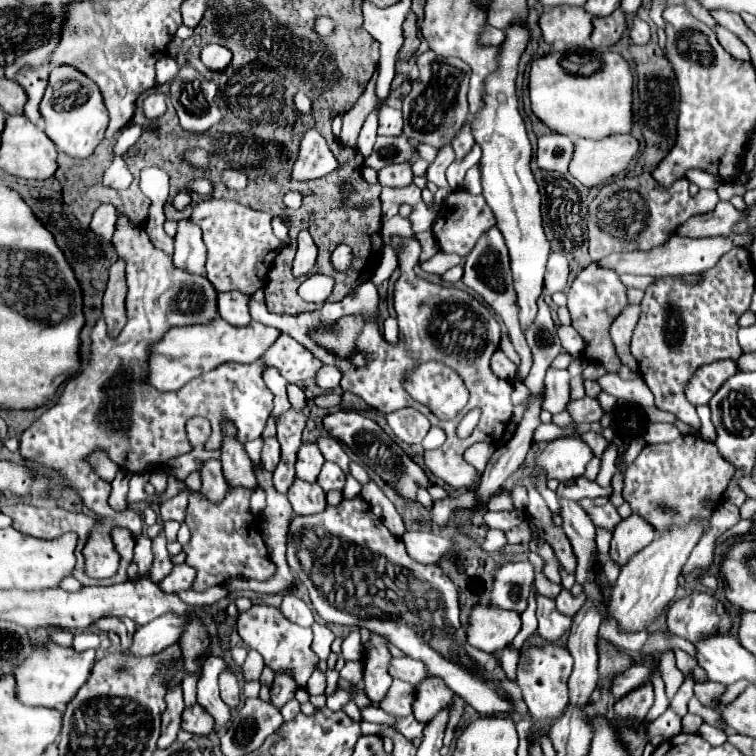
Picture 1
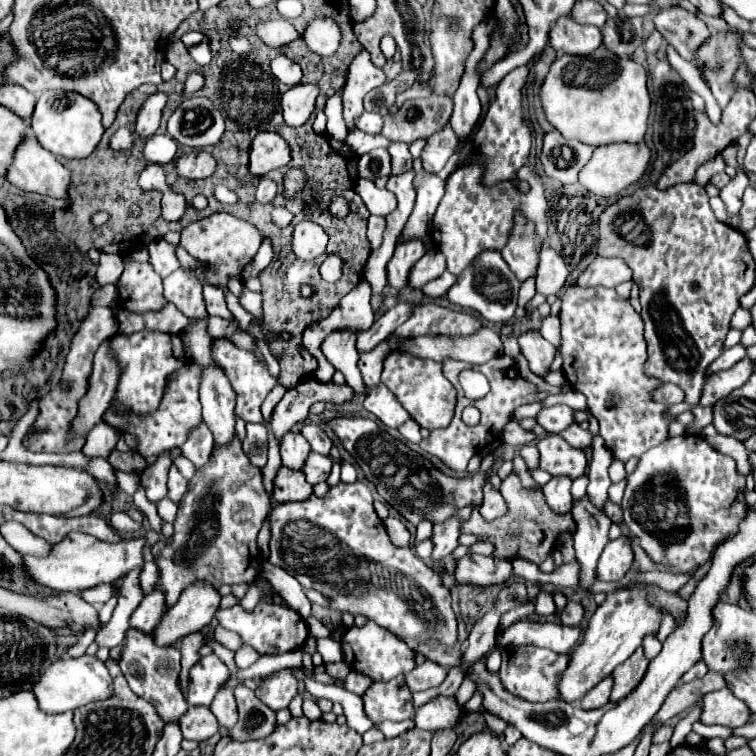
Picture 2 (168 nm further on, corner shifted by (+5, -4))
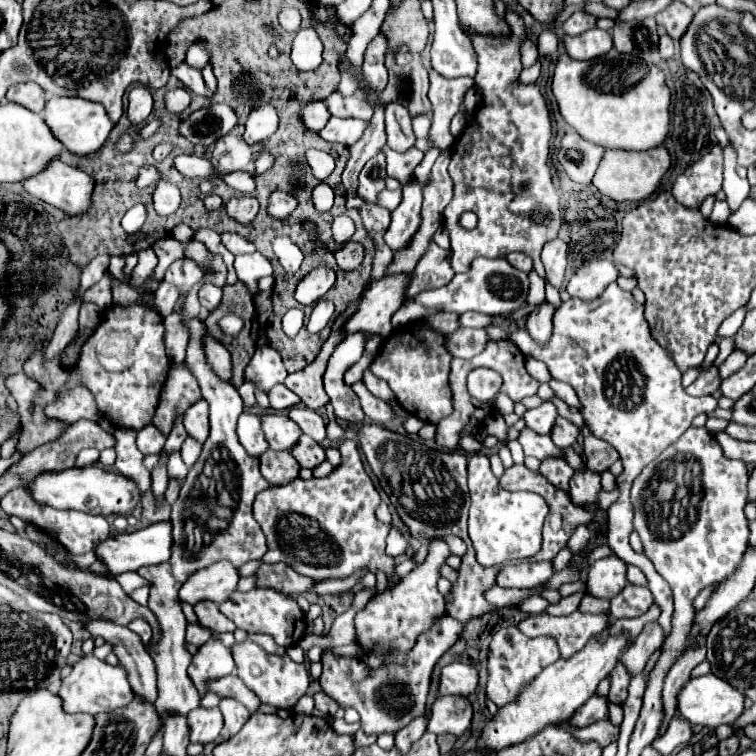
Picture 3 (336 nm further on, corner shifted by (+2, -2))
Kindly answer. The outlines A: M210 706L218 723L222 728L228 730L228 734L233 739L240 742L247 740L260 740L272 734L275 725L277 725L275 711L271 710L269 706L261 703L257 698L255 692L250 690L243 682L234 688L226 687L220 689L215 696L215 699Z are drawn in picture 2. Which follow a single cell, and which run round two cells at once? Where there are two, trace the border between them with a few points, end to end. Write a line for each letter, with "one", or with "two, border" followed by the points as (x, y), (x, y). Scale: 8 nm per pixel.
A: two, border (232, 688), (237, 708), (237, 719), (230, 731)

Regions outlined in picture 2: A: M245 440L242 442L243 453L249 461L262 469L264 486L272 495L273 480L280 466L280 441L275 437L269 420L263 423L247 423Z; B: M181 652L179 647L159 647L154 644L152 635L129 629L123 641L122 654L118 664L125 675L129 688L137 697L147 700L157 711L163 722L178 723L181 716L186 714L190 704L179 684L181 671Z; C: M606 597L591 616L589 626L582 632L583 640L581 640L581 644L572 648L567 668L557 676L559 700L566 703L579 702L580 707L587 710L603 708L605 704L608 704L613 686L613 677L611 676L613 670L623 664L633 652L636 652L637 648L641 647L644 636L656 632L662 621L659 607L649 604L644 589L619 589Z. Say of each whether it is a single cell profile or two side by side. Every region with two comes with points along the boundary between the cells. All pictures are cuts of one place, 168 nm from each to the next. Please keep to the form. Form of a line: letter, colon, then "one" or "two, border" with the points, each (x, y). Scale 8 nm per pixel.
A: two, border (263, 423), (267, 432), (267, 459), (265, 465), (261, 468)
B: one
C: two, border (610, 676), (608, 675), (601, 679), (579, 702)

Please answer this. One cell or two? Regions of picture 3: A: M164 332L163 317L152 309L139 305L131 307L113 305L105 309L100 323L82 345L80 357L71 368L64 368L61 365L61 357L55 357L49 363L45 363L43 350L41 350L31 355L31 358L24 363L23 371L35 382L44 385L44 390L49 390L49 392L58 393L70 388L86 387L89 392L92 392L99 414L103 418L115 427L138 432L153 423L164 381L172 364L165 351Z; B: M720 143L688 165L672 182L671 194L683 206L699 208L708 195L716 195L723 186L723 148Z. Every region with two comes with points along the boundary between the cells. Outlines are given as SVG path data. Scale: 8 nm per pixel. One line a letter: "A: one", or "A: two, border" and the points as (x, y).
A: one
B: one

